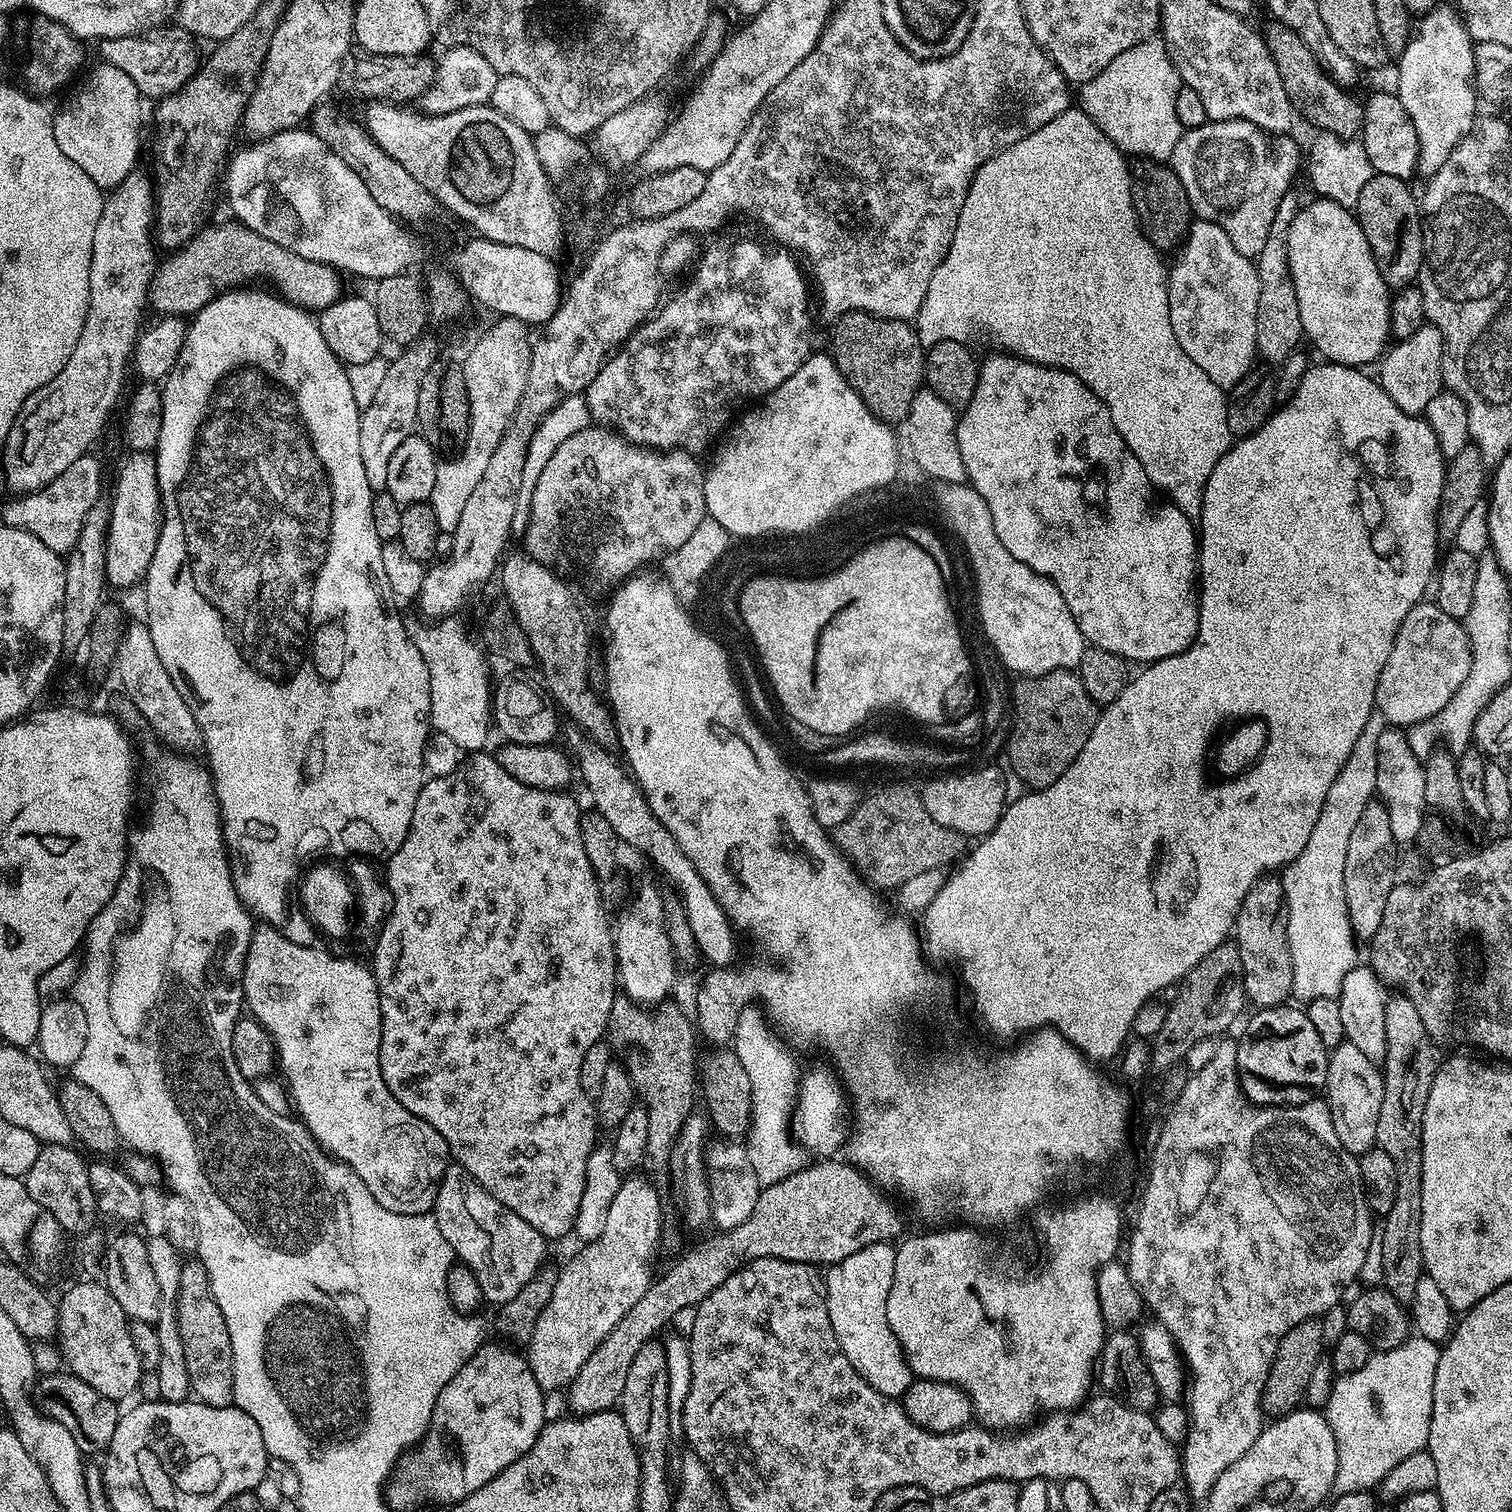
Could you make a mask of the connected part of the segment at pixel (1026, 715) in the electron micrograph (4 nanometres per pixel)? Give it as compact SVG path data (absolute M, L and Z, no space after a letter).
M1059 668L1053 672L1047 672L1041 676L1029 676L1027 678L1020 678L1015 681L1017 684L1012 688L1012 696L1010 692L1010 727L1008 729L1006 753L1008 752L1007 767L1021 778L1024 785L1029 789L1039 790L1050 786L1054 782L1058 782L1058 778L1062 778L1062 774L1066 774L1066 770L1078 758L1078 754L1082 750L1082 746L1086 746L1086 742L1090 738L1090 730L1094 730L1096 725L1096 718L1098 715L1098 705L1092 700L1090 694L1086 692L1086 688L1080 680L1079 675L1075 671Z

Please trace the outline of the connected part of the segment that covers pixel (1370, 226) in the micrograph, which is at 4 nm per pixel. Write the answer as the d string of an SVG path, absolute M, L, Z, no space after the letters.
M1374 174L1370 182L1358 194L1355 206L1356 220L1362 226L1362 234L1366 234L1366 242L1370 242L1370 250L1374 254L1374 262L1388 284L1389 289L1399 290L1407 288L1420 275L1420 263L1424 260L1424 222L1422 208L1418 203L1418 196L1408 189L1409 185L1398 178Z

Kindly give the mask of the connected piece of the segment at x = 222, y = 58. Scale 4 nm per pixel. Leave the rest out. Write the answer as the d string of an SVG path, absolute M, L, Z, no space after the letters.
M268 2L261 3L252 19L247 20L230 38L219 41L213 47L216 49L213 50L212 57L203 61L196 75L190 77L176 93L160 98L155 105L157 108L152 116L152 128L156 133L152 136L150 179L156 206L154 239L161 249L175 250L184 247L195 238L205 223L204 215L207 214L208 203L212 200L212 187L216 184L216 175L219 177L222 172L222 161L226 156L224 151L228 148L228 135L235 128L237 130L244 113L246 92L240 89L240 84L246 83L248 76L252 78L260 72L277 21L278 8L276 10L275 6Z

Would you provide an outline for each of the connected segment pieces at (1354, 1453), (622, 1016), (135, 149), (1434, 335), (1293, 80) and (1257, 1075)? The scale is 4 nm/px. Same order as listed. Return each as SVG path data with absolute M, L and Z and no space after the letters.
M1412 1334L1400 1344L1373 1351L1362 1370L1346 1372L1333 1379L1330 1398L1322 1411L1328 1418L1330 1430L1334 1430L1334 1442L1338 1446L1338 1468L1334 1483L1337 1493L1373 1489L1404 1458L1427 1449L1434 1406L1434 1374L1438 1370L1440 1350L1439 1343Z
M617 995L610 1010L606 1039L615 1055L619 1057L632 1079L632 1087L639 1103L644 1105L649 1118L650 1138L646 1142L648 1151L646 1160L650 1165L660 1168L669 1163L674 1150L674 1142L682 1130L689 1113L694 1110L692 1102L698 1098L698 1061L696 1062L696 1044L698 1033L693 1021L673 1002L664 1002L649 1010L627 996Z
M105 62L98 63L96 69L71 89L68 101L55 113L52 125L54 138L58 138L58 150L76 163L83 172L102 190L111 190L130 175L137 167L136 159L140 156L140 103L141 94L134 86L134 81L123 70Z
M1425 322L1421 328L1414 330L1404 340L1396 340L1385 351L1379 361L1378 379L1386 394L1394 398L1394 406L1411 416L1423 414L1426 406L1430 406L1430 398L1438 394L1444 388L1442 378L1442 334L1434 325Z
M1279 22L1273 23L1272 26L1273 28L1266 32L1267 46L1293 109L1299 113L1301 111L1305 118L1317 127L1317 131L1334 133L1344 140L1355 139L1363 131L1363 103L1348 94L1349 91L1343 85L1337 85L1328 77L1316 61L1316 55L1308 51L1306 42L1302 42L1302 38L1298 38L1294 30Z
M1279 1006L1261 1008L1253 1011L1254 1014L1248 1020L1244 1033L1238 1036L1236 1046L1236 1072L1240 1076L1240 1088L1246 1094L1246 1098L1254 1104L1261 1106L1274 1104L1305 1104L1317 1099L1321 1095L1326 1082L1326 1070L1328 1069L1329 1048L1318 1038L1314 1025L1310 1022L1307 1011L1303 1007L1288 1008Z

